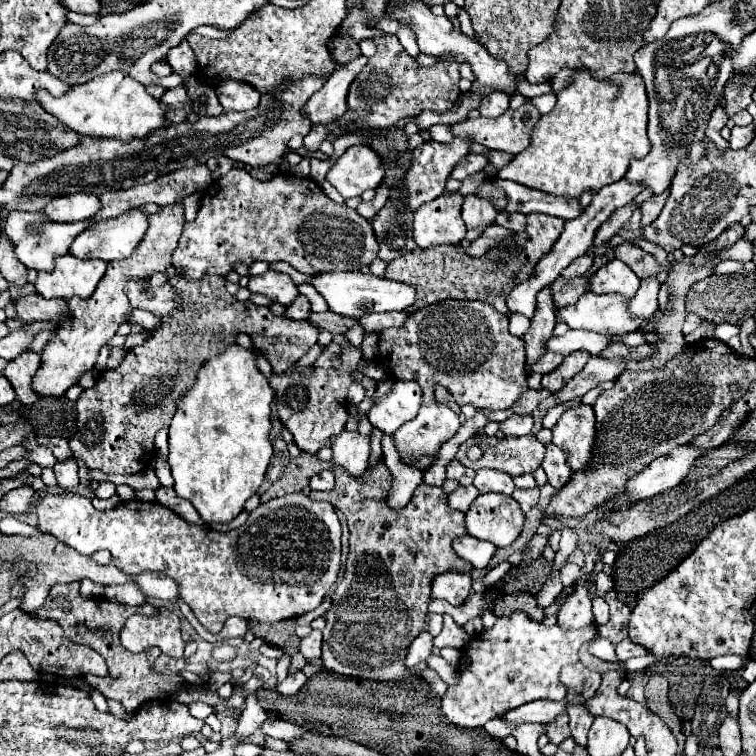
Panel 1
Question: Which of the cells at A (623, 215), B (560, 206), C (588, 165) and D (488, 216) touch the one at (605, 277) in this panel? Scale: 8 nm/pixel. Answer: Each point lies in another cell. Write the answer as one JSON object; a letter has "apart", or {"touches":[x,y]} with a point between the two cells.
{"A":"apart","B":"apart","C":"apart","D":"apart"}

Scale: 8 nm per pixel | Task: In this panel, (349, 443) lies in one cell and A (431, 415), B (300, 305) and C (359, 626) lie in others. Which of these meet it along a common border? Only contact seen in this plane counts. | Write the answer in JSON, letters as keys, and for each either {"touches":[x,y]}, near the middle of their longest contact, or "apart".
{"A":"apart","B":"apart","C":{"touches":[351,474]}}

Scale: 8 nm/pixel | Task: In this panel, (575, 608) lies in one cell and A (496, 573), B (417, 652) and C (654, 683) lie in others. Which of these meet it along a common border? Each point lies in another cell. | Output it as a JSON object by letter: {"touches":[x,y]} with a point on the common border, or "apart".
{"A":"apart","B":"apart","C":"apart"}

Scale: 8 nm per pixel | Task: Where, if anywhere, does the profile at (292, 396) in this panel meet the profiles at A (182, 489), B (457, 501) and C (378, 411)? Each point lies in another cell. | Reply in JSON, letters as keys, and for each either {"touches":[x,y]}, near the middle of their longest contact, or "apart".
{"A":{"touches":[272,389]},"B":"apart","C":"apart"}

